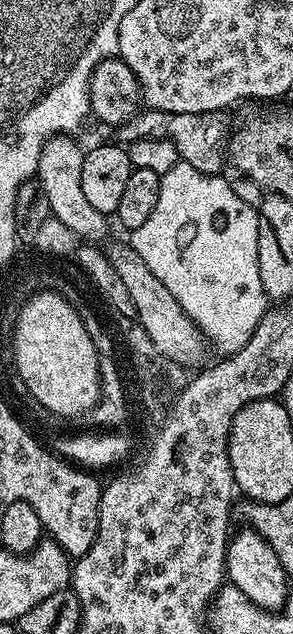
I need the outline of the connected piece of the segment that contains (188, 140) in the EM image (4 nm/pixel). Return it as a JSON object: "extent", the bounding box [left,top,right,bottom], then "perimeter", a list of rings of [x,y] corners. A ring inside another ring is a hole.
{"extent":[115,108,231,175],"perimeter":[[[151,108],[142,110],[132,120],[115,129],[115,138],[119,143],[128,145],[140,139],[168,139],[176,150],[177,157],[203,174],[217,175],[226,162],[224,143],[231,131],[230,120],[225,111],[214,113],[176,113],[162,112]]]}

